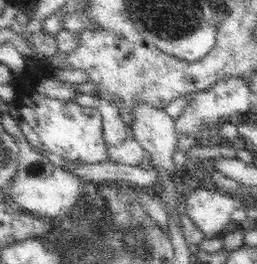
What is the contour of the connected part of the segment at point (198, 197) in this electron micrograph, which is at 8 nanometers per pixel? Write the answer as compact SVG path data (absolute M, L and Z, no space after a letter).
M201 186L194 189L191 194L184 196L185 211L191 217L194 225L205 235L205 239L219 238L222 233L229 231L233 225L231 213L240 208L240 201L237 196L220 194L219 191Z

